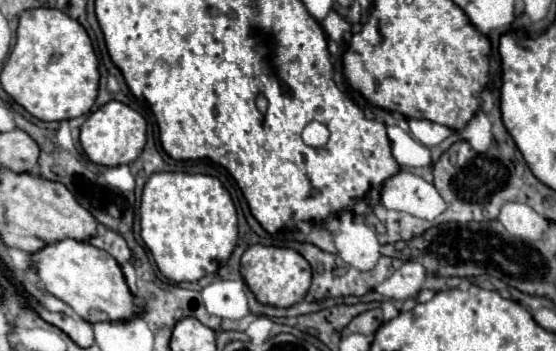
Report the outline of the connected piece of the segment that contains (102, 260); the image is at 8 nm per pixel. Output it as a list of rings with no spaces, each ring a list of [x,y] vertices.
[[[62,239],[30,253],[30,257],[44,289],[68,303],[82,319],[90,323],[128,319],[130,315],[136,315],[140,311],[134,305],[134,297],[128,291],[126,281],[122,279],[122,271],[116,259],[90,243]]]

